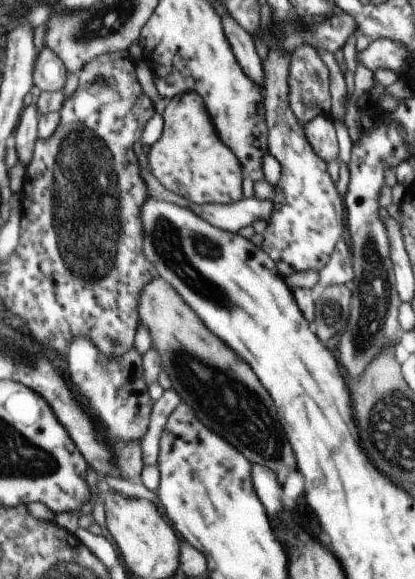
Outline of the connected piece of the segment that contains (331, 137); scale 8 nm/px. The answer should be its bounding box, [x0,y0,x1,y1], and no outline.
[303,115,338,164]

